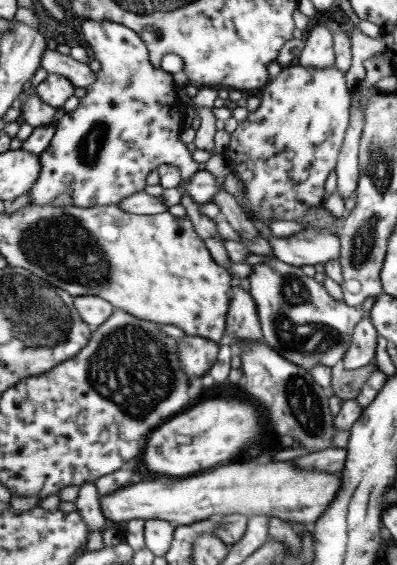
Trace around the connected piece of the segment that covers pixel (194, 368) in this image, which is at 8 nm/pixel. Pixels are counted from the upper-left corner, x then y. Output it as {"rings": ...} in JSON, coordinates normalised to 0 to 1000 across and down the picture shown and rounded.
{"rings":[[[469,593],[451,600],[461,650],[484,667],[511,667],[539,653],[549,641],[559,611],[524,596]]]}

